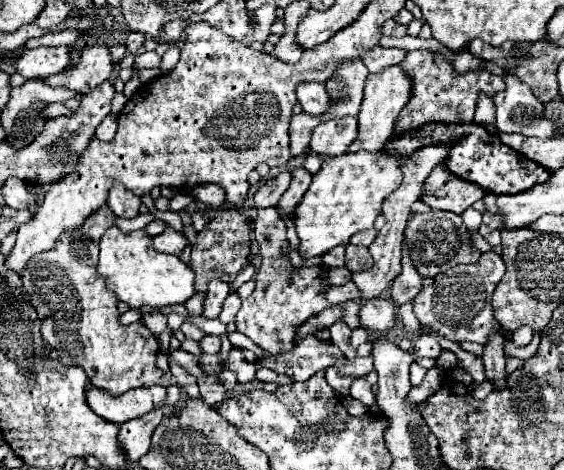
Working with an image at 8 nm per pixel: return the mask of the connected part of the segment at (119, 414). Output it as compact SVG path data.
M88 385L86 401L96 415L110 423L126 423L134 417L140 417L154 407L158 407L166 399L166 387L136 387L126 391L126 395L112 397L92 385Z

